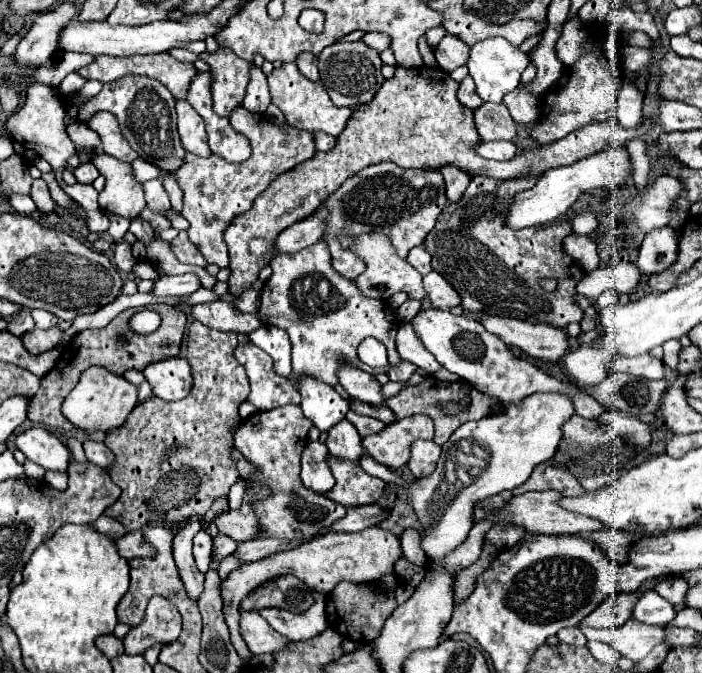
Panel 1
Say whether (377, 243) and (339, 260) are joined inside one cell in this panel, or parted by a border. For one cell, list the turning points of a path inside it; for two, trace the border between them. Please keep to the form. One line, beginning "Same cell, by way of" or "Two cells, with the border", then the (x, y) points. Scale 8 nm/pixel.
Two cells, with the border (364, 271), (365, 264), (363, 263), (363, 260), (361, 258), (358, 258), (358, 255), (354, 254), (354, 252), (343, 249), (340, 246), (338, 240)

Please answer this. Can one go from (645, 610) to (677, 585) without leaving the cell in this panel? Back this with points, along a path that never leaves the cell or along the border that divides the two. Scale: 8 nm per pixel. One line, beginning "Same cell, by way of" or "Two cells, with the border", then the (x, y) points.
Two cells, with the border (653, 589), (660, 596), (662, 596), (662, 598), (665, 598), (670, 604), (673, 604), (673, 606)

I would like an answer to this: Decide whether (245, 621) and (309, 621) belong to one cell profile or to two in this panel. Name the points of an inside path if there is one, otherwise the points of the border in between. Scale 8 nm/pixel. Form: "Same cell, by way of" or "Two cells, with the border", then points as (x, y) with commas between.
Two cells, with the border (260, 613), (262, 618), (277, 633), (288, 637), (291, 643)

